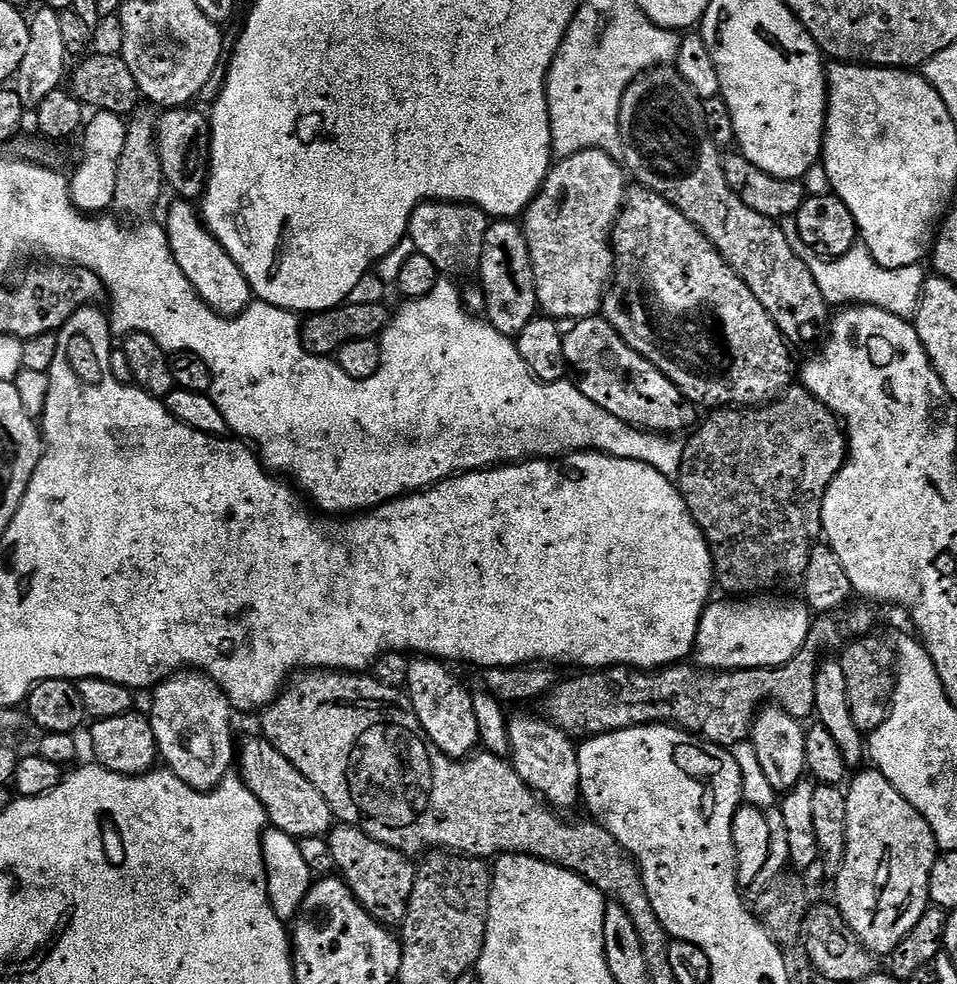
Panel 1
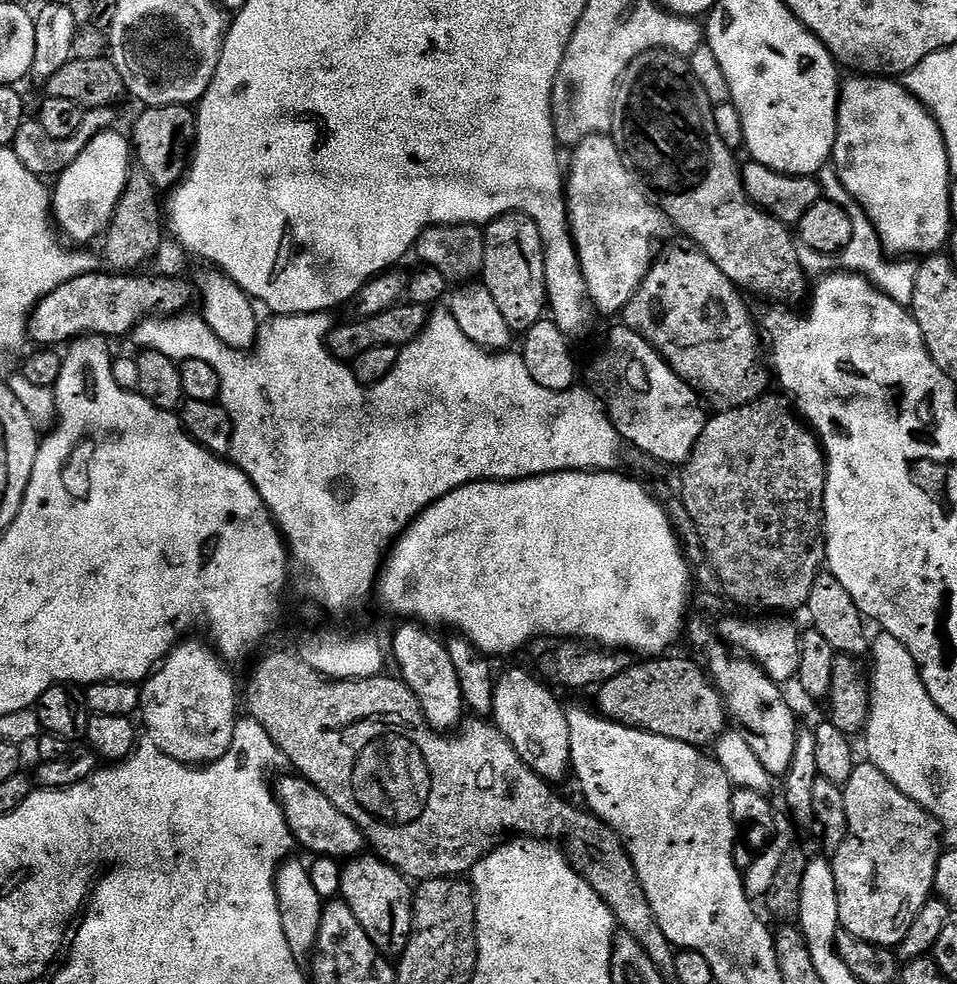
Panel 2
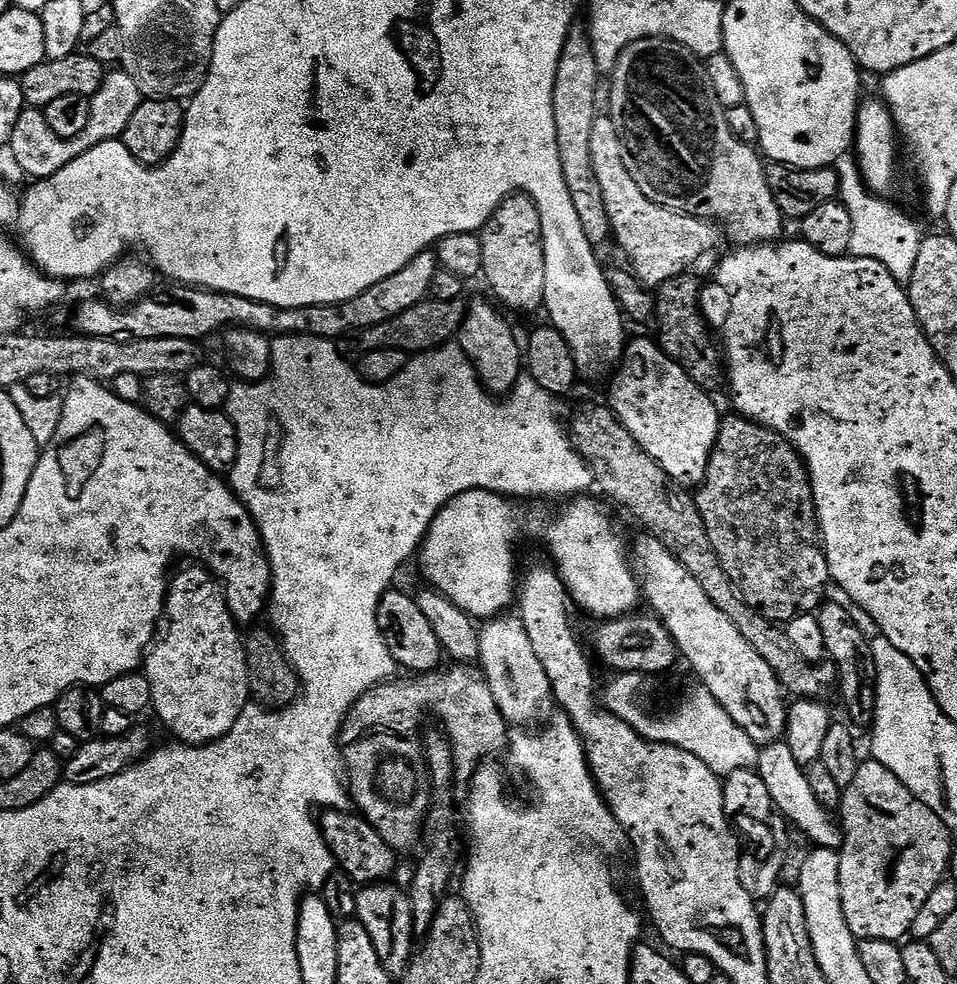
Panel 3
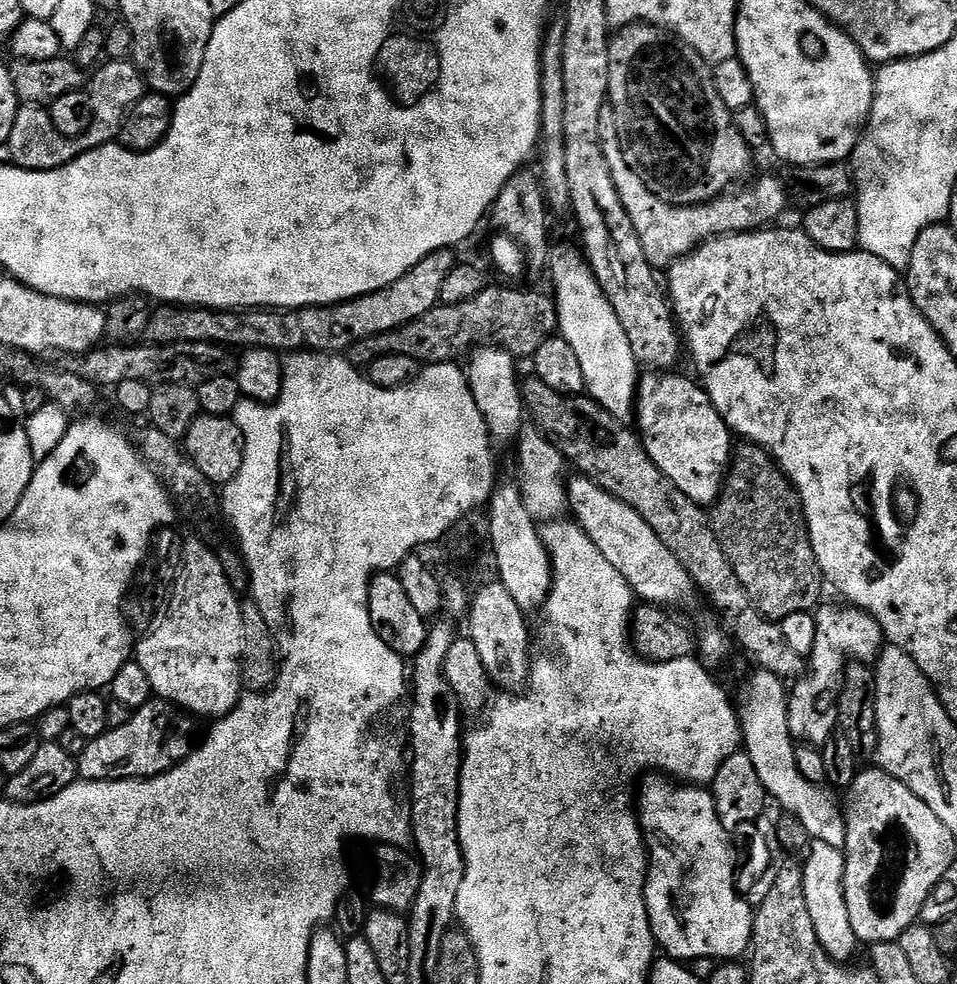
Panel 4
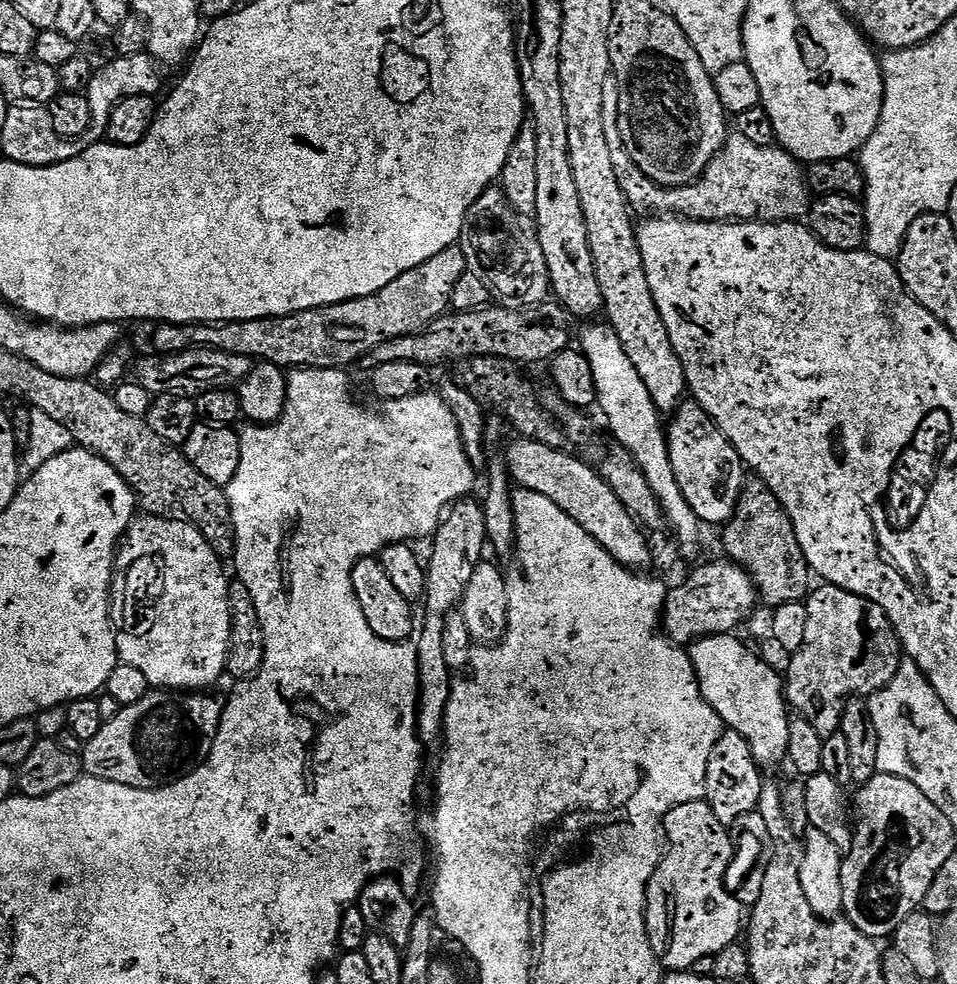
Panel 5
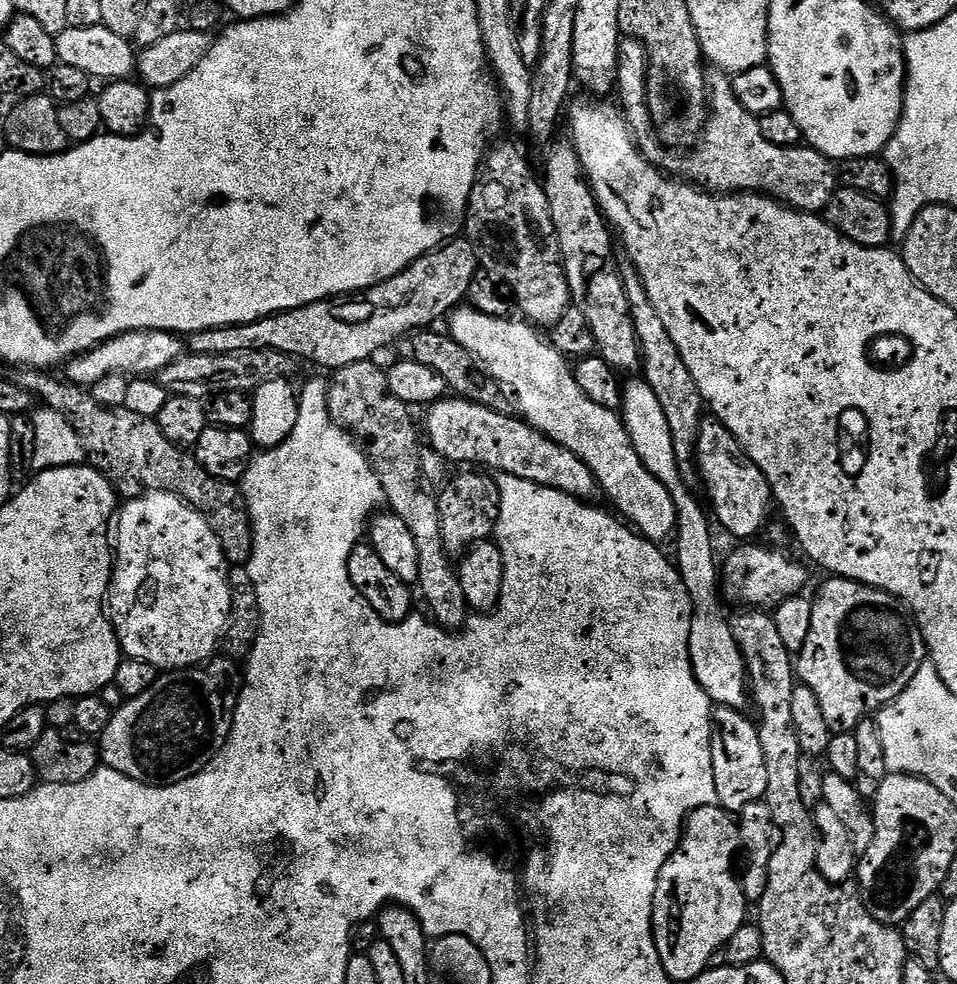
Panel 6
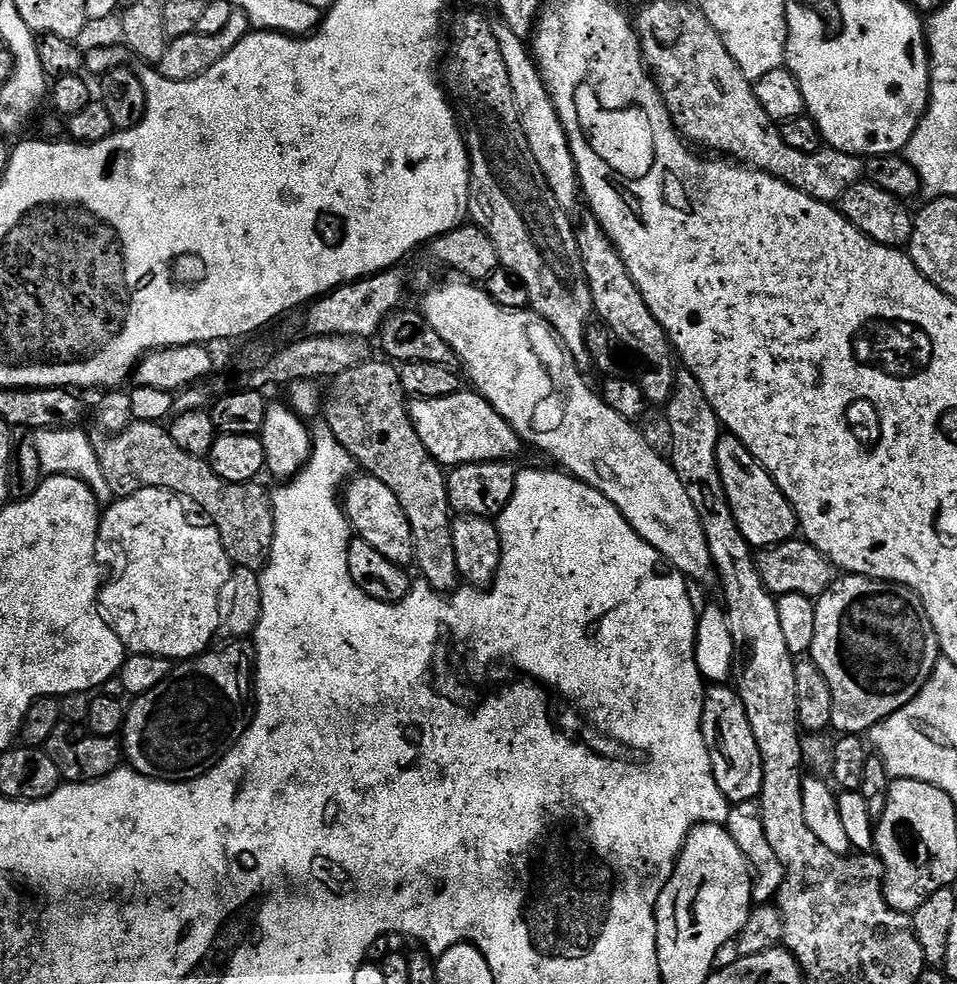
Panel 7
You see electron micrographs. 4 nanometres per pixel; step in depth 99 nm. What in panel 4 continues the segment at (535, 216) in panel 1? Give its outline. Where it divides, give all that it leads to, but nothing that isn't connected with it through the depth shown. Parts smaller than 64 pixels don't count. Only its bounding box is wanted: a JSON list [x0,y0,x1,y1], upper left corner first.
[605,150,790,270]

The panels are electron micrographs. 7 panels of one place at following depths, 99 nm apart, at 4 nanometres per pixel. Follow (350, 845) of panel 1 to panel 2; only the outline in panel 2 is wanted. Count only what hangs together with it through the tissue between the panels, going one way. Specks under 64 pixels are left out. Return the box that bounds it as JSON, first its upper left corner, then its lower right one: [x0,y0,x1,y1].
[340,854,416,958]

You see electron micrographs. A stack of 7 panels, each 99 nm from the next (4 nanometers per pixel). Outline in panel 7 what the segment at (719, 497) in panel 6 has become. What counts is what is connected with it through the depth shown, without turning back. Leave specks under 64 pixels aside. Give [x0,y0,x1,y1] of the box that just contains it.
[716,435,798,549]

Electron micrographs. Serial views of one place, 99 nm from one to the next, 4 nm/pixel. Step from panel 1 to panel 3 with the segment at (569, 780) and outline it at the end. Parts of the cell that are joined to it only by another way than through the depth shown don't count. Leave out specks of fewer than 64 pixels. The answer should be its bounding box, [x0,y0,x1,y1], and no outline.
[478,614,553,726]

